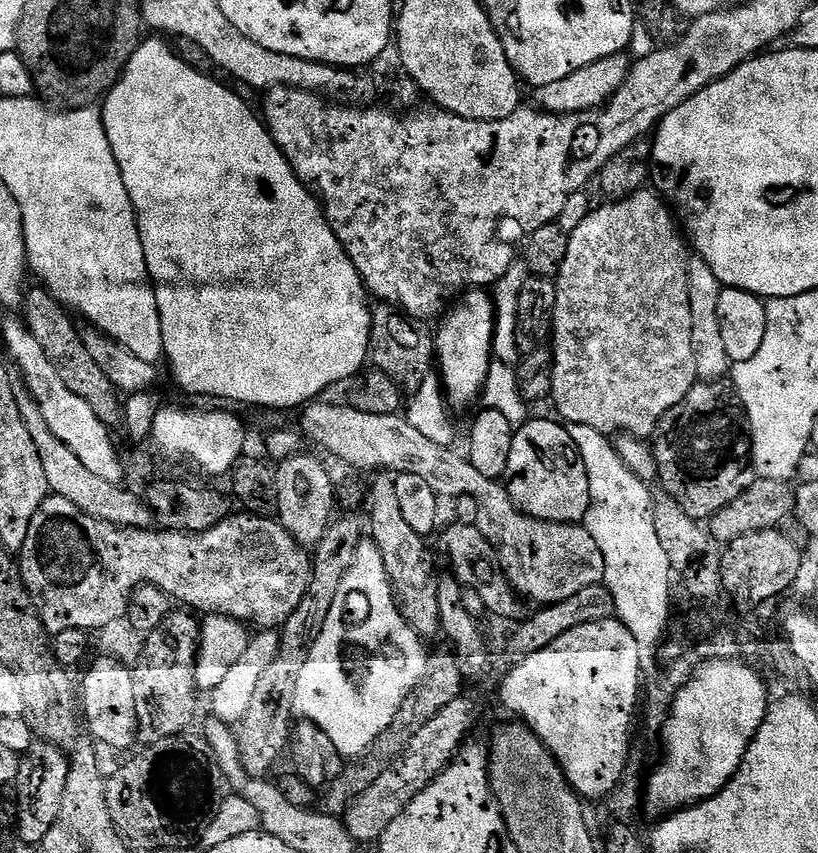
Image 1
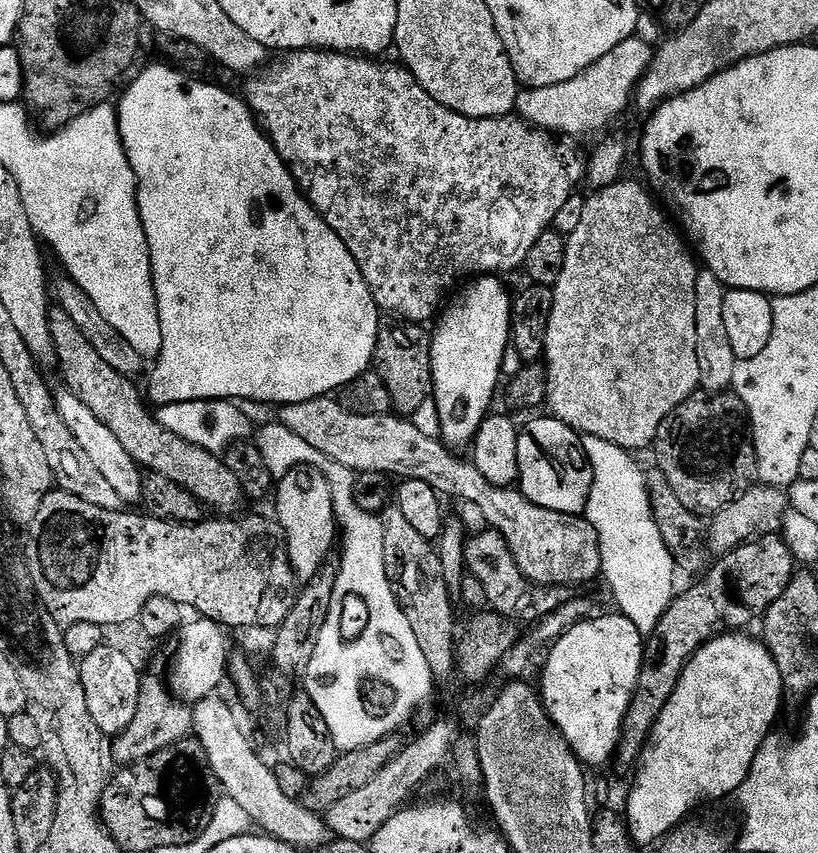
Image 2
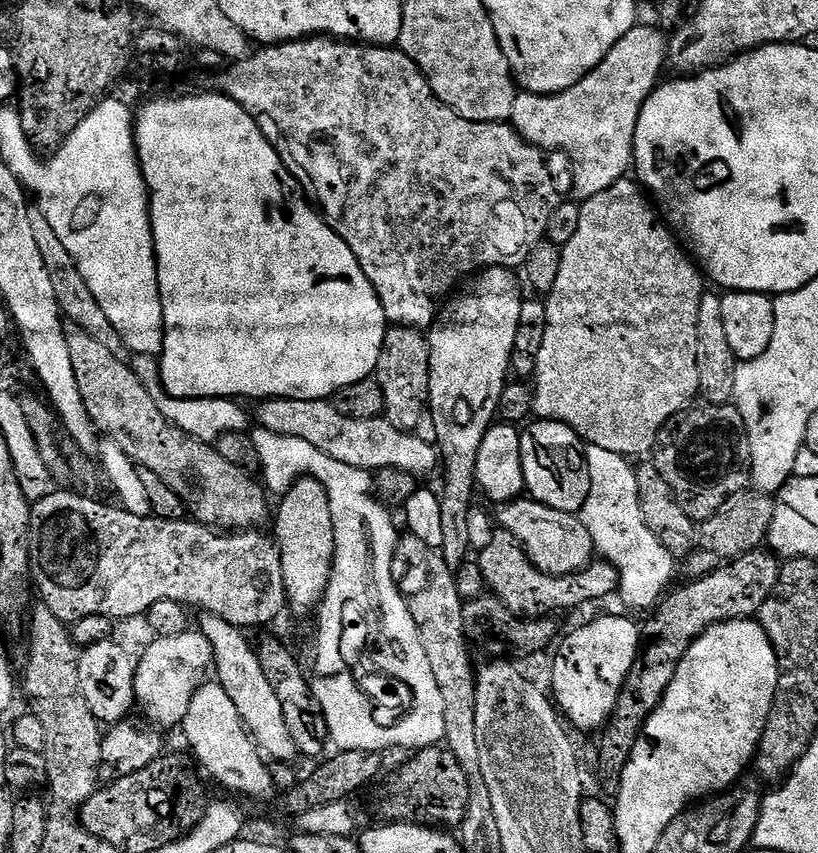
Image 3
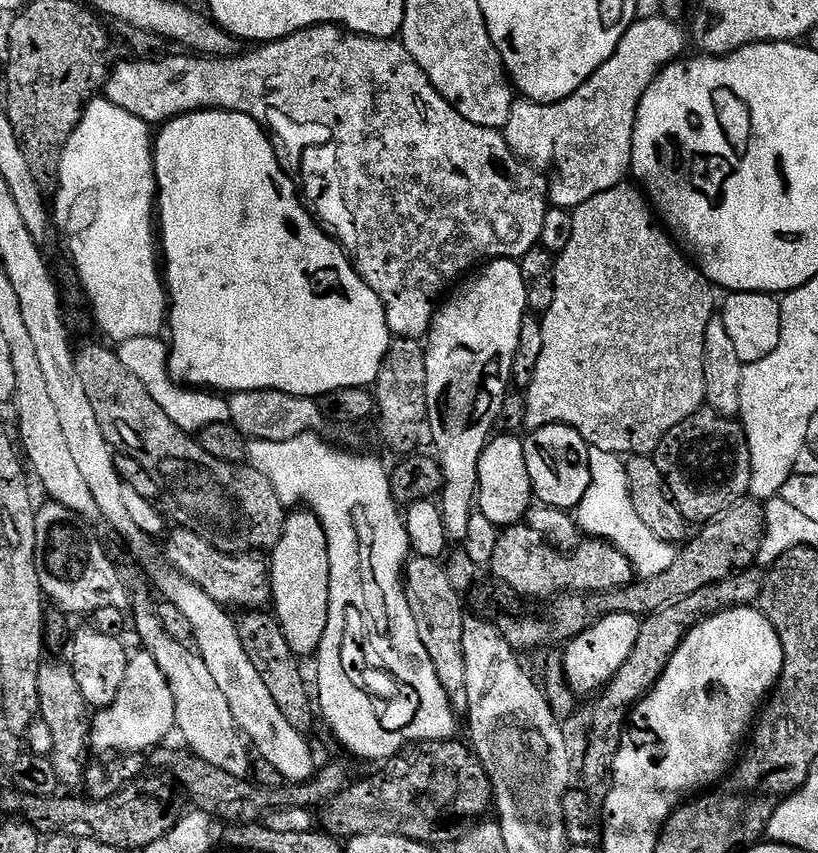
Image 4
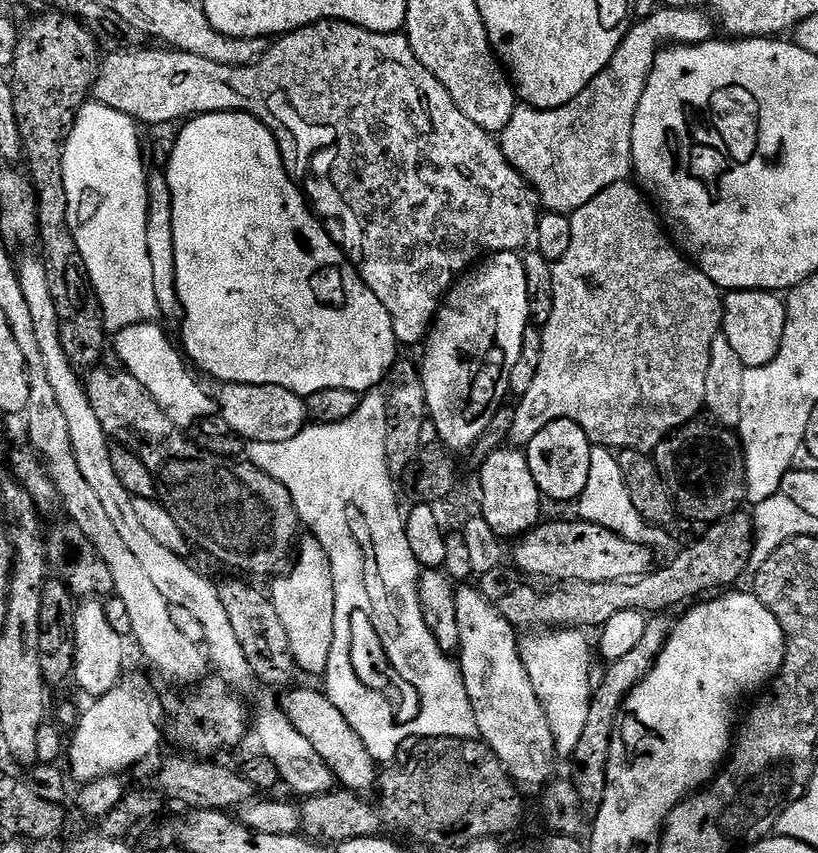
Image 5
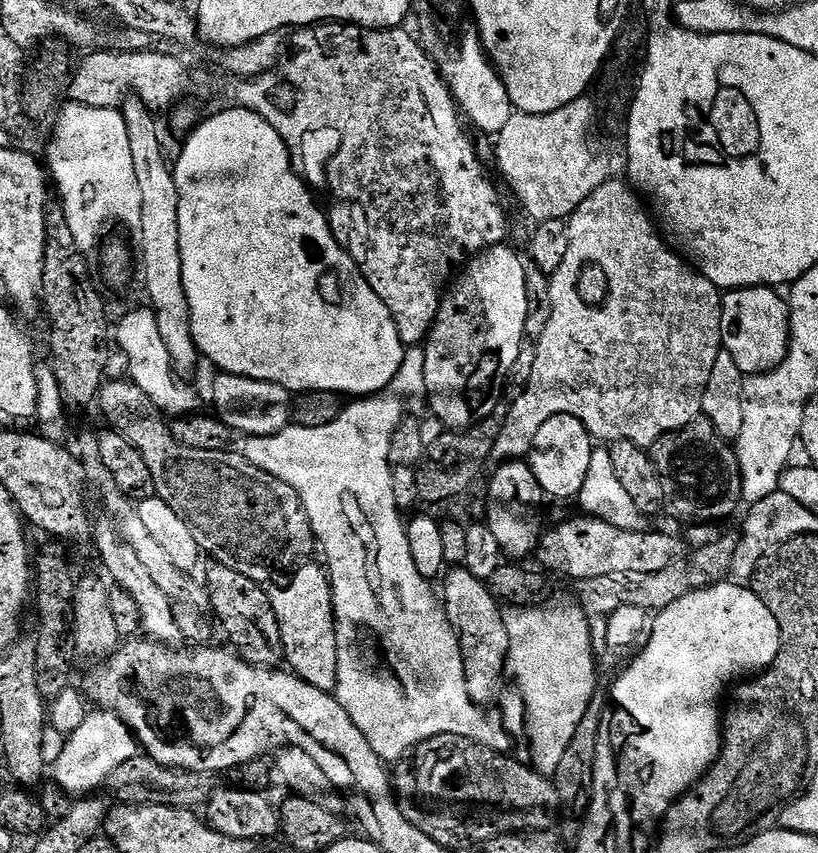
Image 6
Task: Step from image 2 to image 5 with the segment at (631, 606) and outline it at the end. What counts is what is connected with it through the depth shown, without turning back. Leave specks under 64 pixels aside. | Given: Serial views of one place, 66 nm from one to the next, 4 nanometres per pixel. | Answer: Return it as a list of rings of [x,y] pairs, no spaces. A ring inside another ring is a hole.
[[[593,447],[590,454],[590,478],[586,478],[586,490],[582,490],[578,507],[580,507],[579,519],[589,520],[598,526],[606,526],[614,530],[614,534],[630,542],[644,544],[649,550],[668,548],[672,544],[663,527],[646,523],[642,514],[638,514],[638,509],[634,507],[634,502],[630,498],[630,490],[626,490],[626,478],[622,478],[622,466],[613,449]]]

